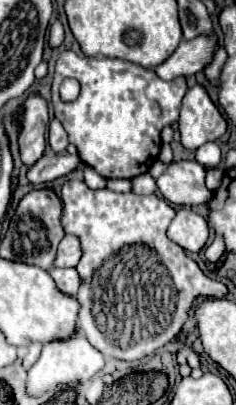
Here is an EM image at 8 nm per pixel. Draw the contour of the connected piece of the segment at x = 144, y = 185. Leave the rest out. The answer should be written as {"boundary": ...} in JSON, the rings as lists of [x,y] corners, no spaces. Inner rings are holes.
{"boundary":[[[143,173],[143,175],[137,175],[135,179],[131,179],[131,185],[133,185],[133,193],[137,195],[153,195],[157,191],[155,187],[155,179],[149,175],[149,173]]]}

